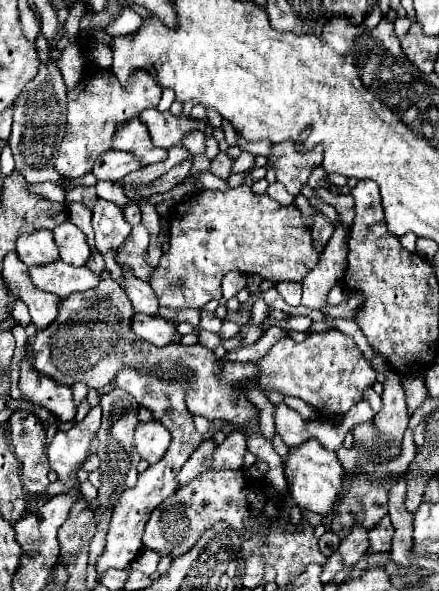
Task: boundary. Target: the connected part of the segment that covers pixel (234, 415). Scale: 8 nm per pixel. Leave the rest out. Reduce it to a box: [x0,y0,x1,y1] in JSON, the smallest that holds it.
[24,270,258,436]

